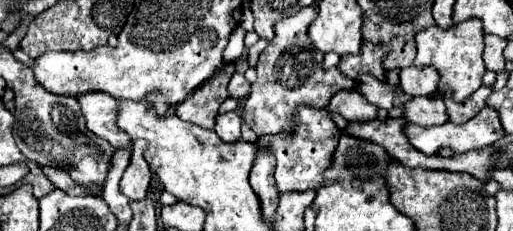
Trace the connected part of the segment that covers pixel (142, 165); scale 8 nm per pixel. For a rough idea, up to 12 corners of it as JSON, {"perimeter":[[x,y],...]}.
{"perimeter":[[134,139],[132,159],[120,181],[128,199],[144,199],[152,171],[148,141]]}

